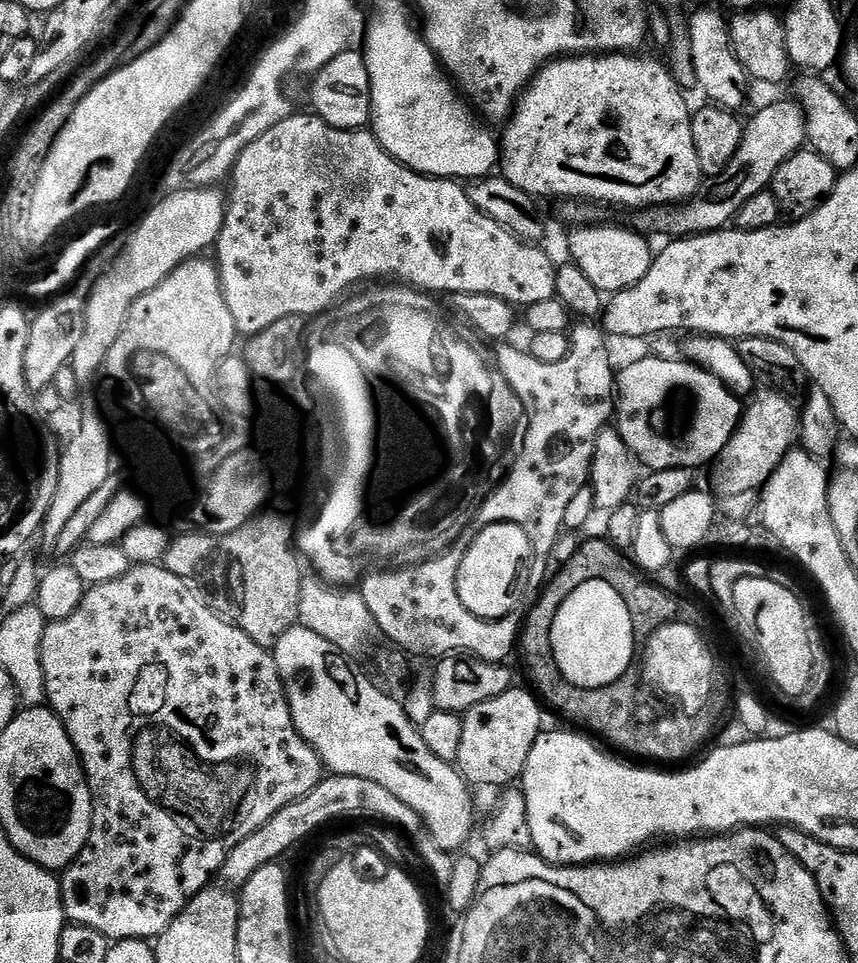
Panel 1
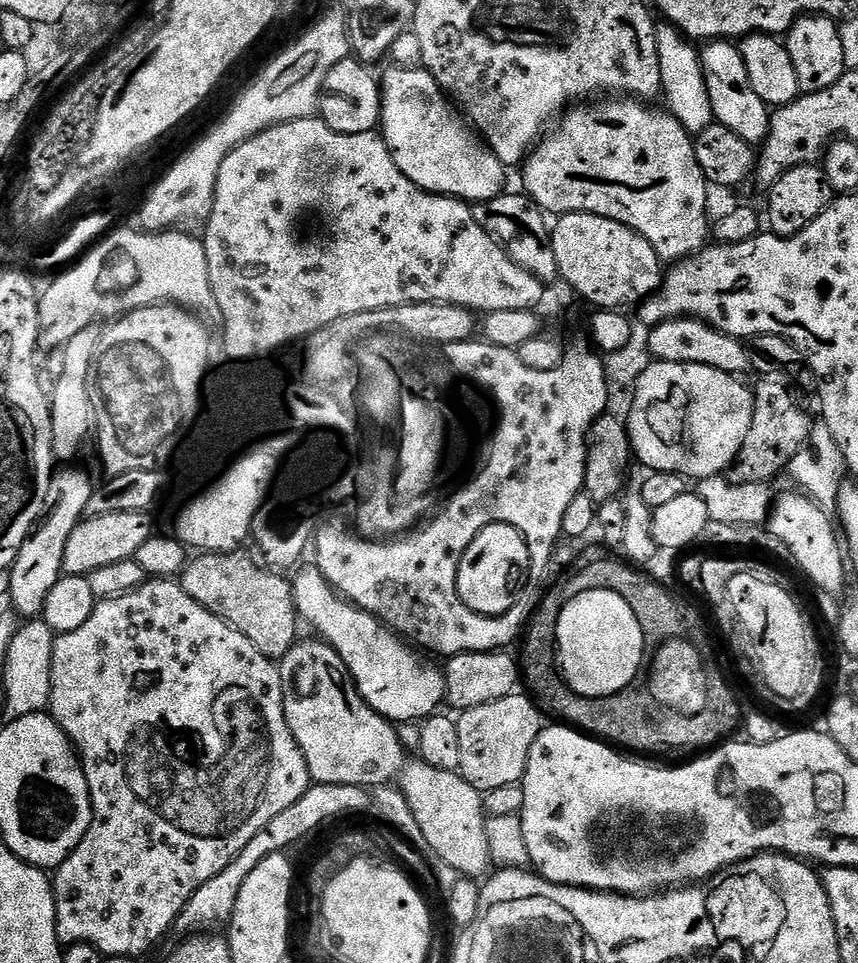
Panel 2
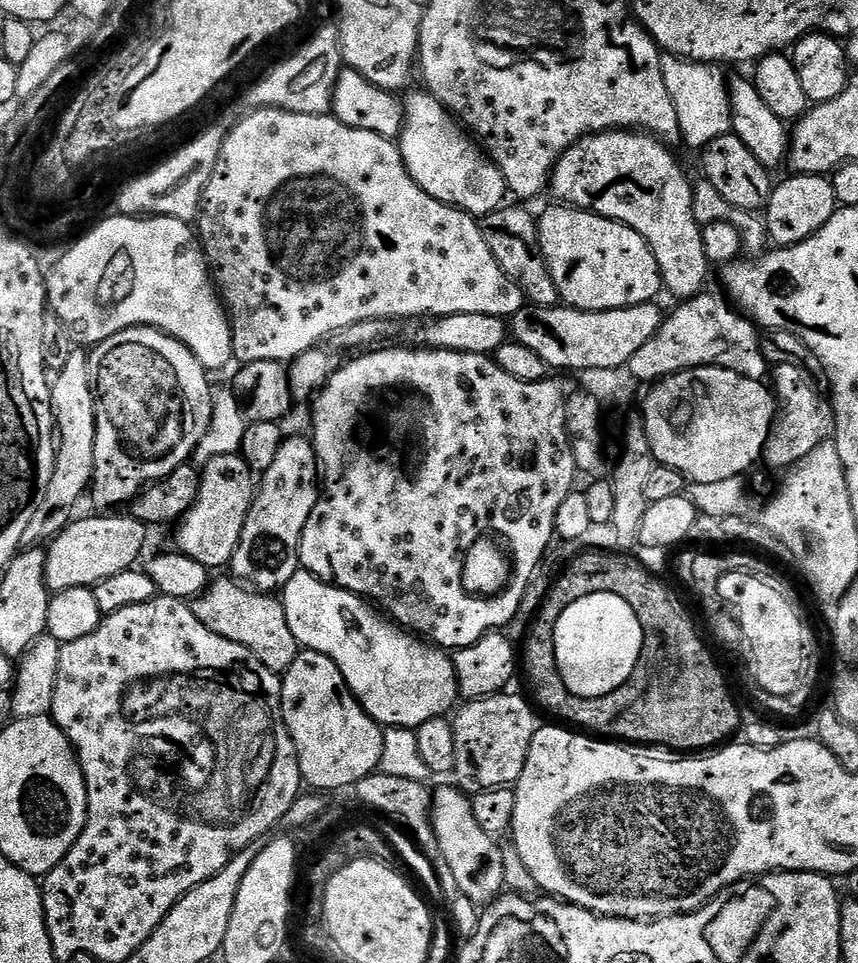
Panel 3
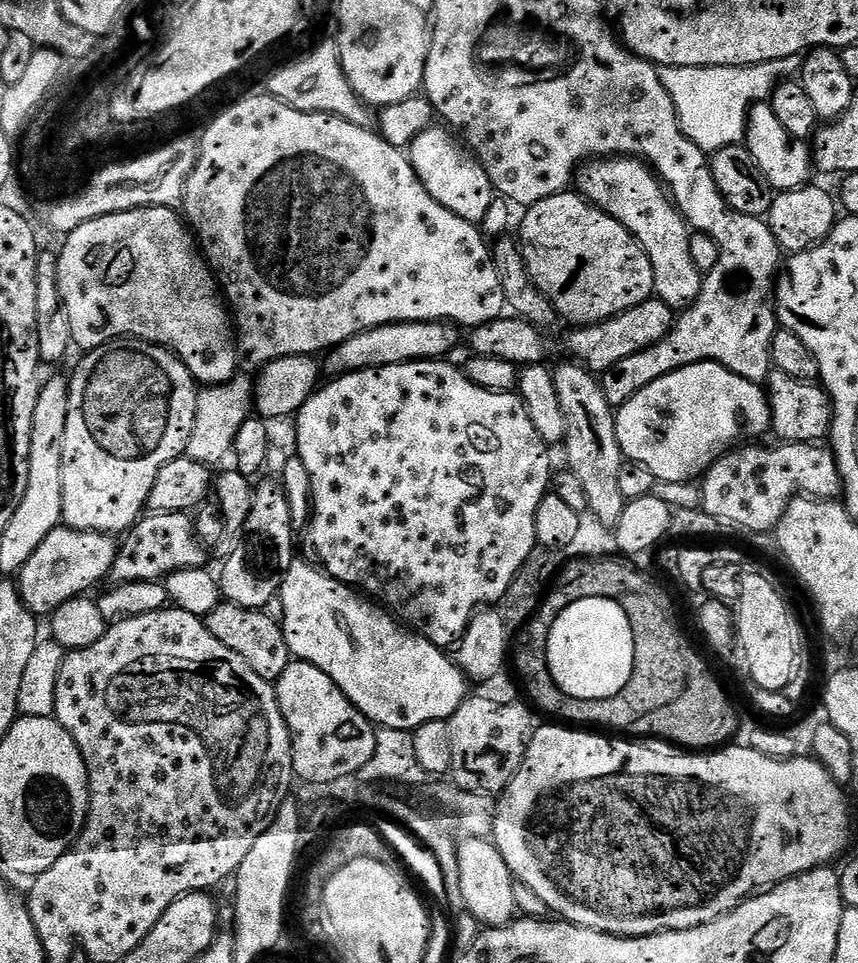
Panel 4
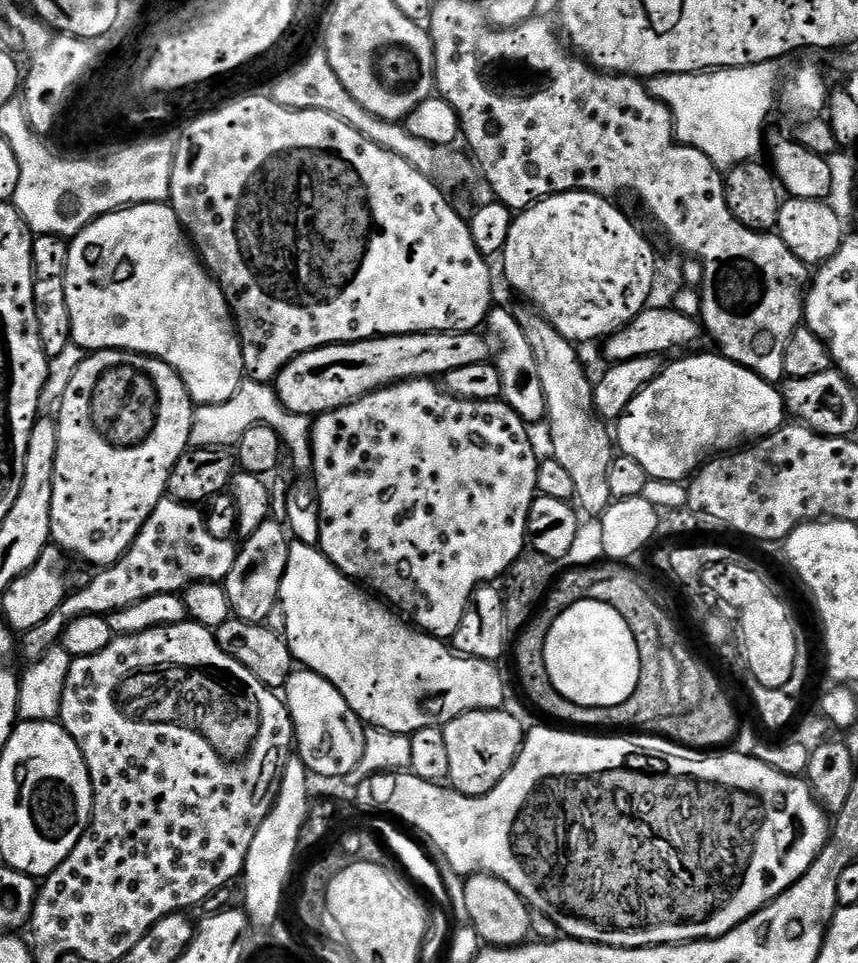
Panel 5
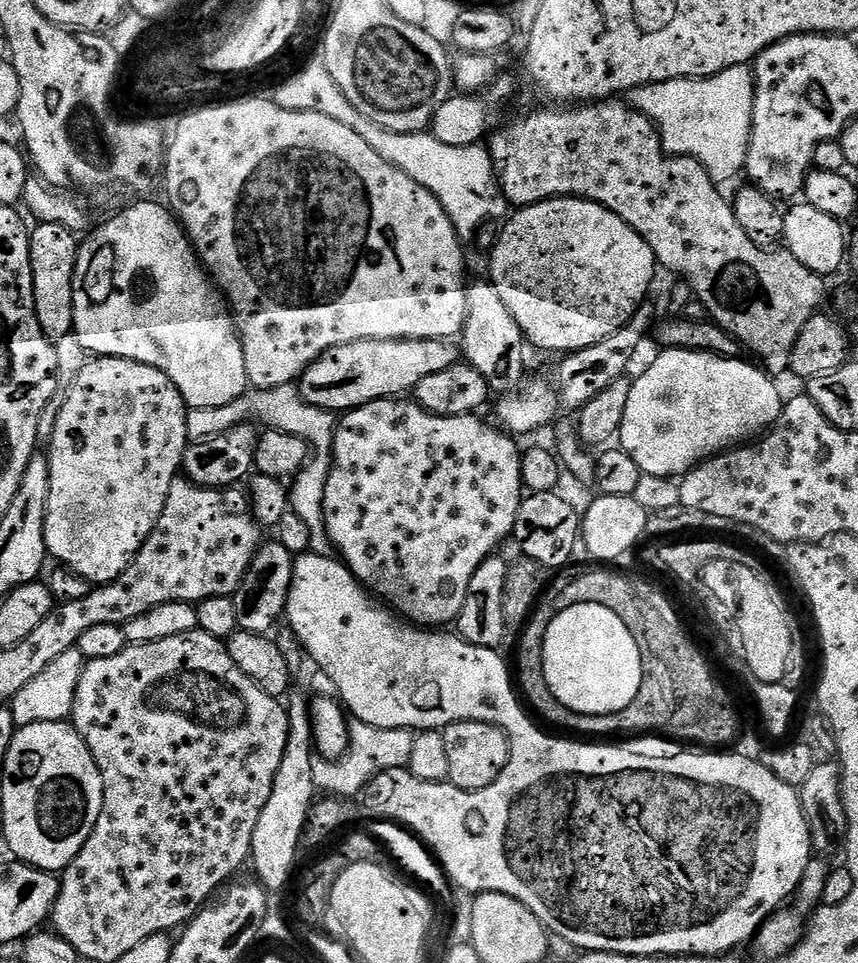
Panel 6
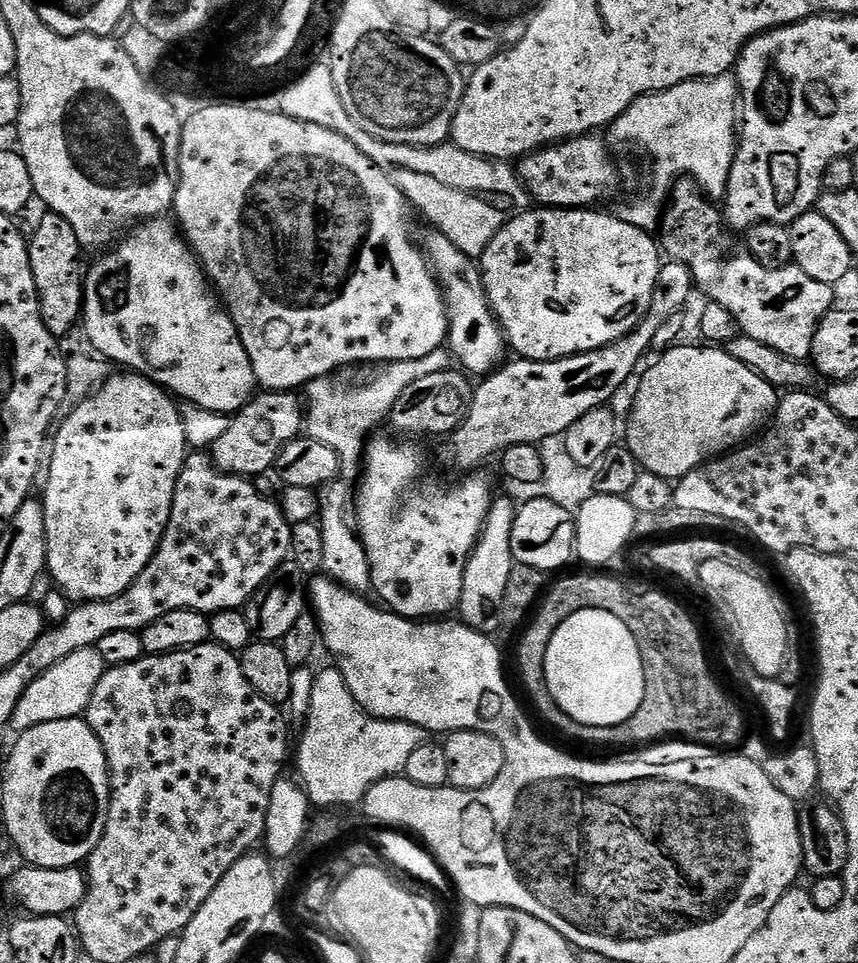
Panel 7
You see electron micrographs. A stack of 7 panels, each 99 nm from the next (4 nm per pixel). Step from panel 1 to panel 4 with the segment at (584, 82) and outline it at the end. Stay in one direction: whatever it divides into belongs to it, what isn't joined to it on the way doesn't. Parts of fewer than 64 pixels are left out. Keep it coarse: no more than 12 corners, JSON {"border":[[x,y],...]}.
{"border":[[643,160],[579,169],[579,195],[640,243],[655,299],[691,308],[693,229]]}

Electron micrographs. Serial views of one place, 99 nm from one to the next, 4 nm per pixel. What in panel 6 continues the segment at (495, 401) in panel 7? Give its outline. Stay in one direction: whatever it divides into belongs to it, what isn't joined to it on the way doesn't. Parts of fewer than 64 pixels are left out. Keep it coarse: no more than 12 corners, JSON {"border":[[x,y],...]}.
{"border":[[642,306],[622,330],[565,355],[496,408],[520,437],[584,408],[650,336]]}

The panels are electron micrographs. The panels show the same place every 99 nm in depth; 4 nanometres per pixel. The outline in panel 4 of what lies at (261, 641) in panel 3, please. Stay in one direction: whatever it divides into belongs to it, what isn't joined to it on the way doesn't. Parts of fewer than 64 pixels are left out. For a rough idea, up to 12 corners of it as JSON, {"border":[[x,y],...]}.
{"border":[[221,602],[210,634],[275,682],[294,657],[279,619]]}

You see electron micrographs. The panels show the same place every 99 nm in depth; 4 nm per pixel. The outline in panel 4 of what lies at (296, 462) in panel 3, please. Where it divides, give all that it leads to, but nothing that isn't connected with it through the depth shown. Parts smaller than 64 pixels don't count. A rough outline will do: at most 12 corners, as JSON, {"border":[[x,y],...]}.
{"border":[[256,484],[223,599],[267,609],[294,559],[292,504]]}

